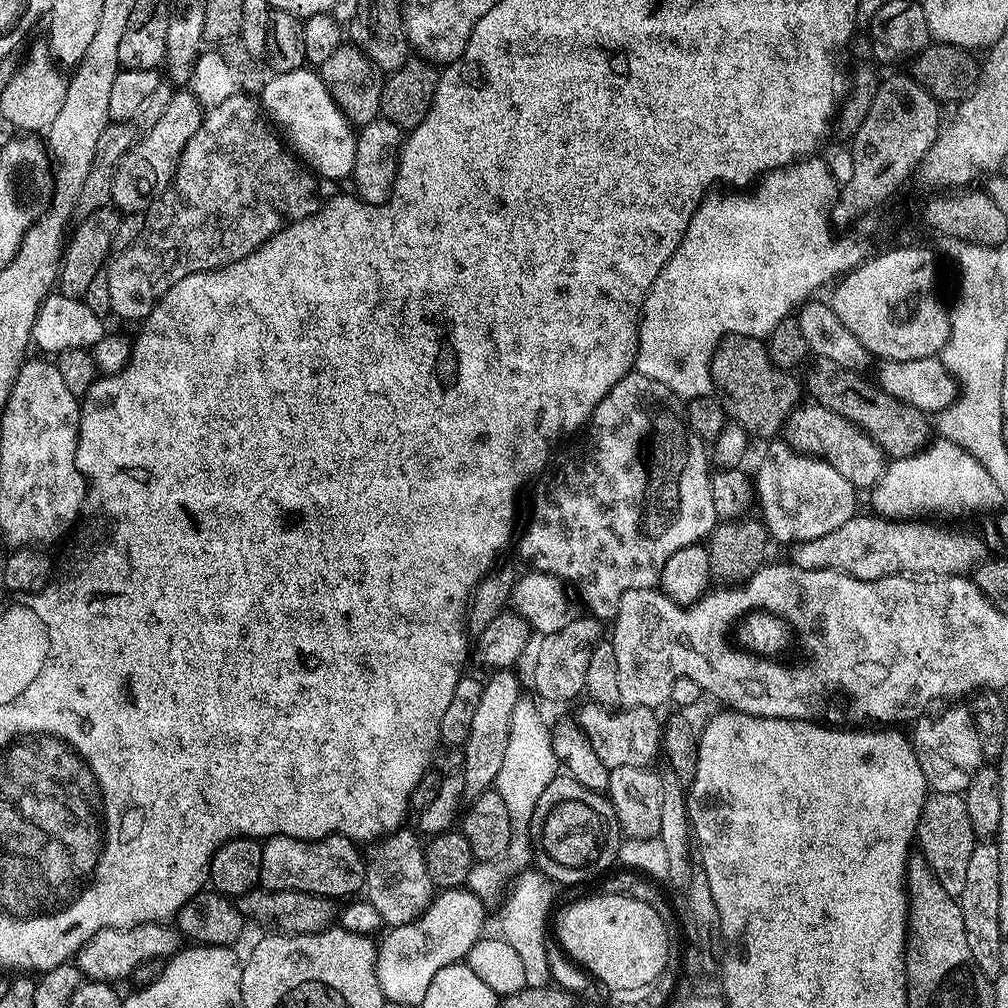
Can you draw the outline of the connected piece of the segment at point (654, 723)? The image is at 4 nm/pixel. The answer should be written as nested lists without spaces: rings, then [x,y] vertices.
[[[584,702],[580,708],[580,716],[578,715],[578,723],[590,742],[592,752],[602,758],[609,770],[618,766],[646,768],[662,752],[662,720],[656,715],[651,708],[609,710],[599,704]]]

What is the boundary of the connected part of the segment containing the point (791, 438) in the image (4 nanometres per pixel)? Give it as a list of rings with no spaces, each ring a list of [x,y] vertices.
[[[815,402],[801,403],[792,409],[782,429],[783,443],[788,444],[795,452],[803,456],[825,460],[846,482],[850,482],[858,490],[870,490],[878,482],[886,465],[886,457],[865,432],[854,426],[842,414],[834,414],[834,410],[826,410],[826,406]]]

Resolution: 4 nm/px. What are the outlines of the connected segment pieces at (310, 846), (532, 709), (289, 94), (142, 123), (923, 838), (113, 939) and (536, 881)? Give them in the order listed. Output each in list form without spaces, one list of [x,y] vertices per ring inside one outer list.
[[[269,836],[263,841],[263,845],[259,883],[263,891],[294,890],[333,898],[352,898],[359,893],[356,891],[364,888],[366,860],[365,857],[360,857],[355,840],[345,836],[323,836],[320,840]]]
[[[520,698],[514,706],[506,755],[502,758],[502,770],[498,770],[494,785],[495,792],[500,795],[502,802],[506,802],[506,811],[510,814],[512,841],[506,860],[512,864],[529,863],[528,824],[532,821],[534,806],[538,806],[538,798],[542,798],[542,790],[546,790],[546,786],[550,786],[550,782],[558,774],[558,761],[552,749],[549,725],[544,725],[544,720],[540,717],[541,705],[535,699],[532,700]]]
[[[305,66],[275,73],[265,81],[260,102],[269,119],[274,124],[276,122],[275,127],[282,133],[291,151],[317,177],[345,181],[351,177],[356,153],[356,132],[334,98],[330,98],[319,71]]]
[[[161,86],[158,90],[154,90],[154,94],[150,94],[150,98],[146,98],[142,110],[138,110],[138,114],[134,114],[134,118],[110,122],[106,126],[106,130],[102,130],[102,138],[98,138],[98,146],[94,146],[94,162],[90,162],[90,174],[86,174],[86,182],[82,182],[82,190],[76,199],[74,212],[77,217],[87,218],[112,204],[114,174],[118,170],[122,158],[148,133],[150,126],[154,126],[154,122],[158,122],[158,118],[162,118],[166,106],[170,106],[172,94],[171,87]]]
[[[933,791],[925,799],[920,811],[920,821],[916,827],[915,839],[920,840],[919,853],[923,856],[946,894],[959,897],[966,883],[966,869],[970,854],[974,854],[978,838],[970,826],[970,814],[966,814],[966,802],[959,792]]]
[[[164,922],[139,924],[133,928],[104,928],[80,947],[74,957],[74,963],[88,980],[127,981],[138,966],[151,960],[167,961],[175,956],[181,947],[182,937],[179,931]]]
[[[539,870],[524,873],[516,882],[508,902],[504,906],[504,914],[500,918],[499,935],[518,954],[522,962],[526,988],[530,986],[546,986],[553,979],[552,960],[548,957],[548,944],[544,941],[544,931],[548,928],[548,915],[552,912],[552,903],[556,900],[557,885]]]

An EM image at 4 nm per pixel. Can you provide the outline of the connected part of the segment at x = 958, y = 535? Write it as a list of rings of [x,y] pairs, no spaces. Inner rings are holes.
[[[857,514],[851,516],[838,530],[830,530],[822,538],[808,540],[805,544],[795,545],[791,549],[791,563],[797,568],[806,570],[822,570],[829,568],[835,572],[845,572],[859,580],[877,580],[883,576],[911,576],[913,578],[943,578],[946,576],[962,576],[971,573],[981,563],[980,555],[984,552],[984,544],[976,536],[968,532],[955,532],[952,528],[935,528],[924,522],[905,522],[903,520],[881,519],[875,514]]]

